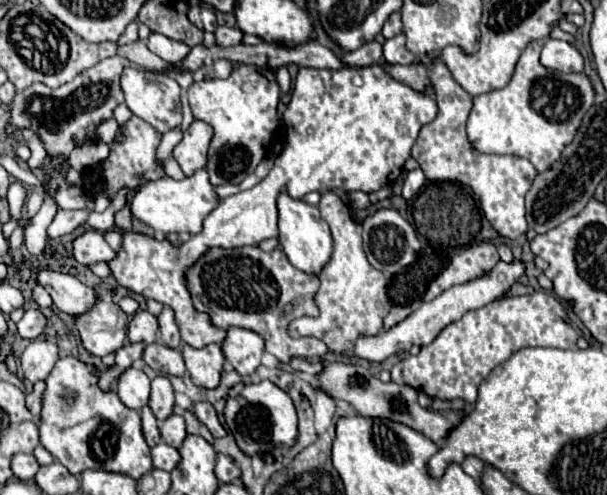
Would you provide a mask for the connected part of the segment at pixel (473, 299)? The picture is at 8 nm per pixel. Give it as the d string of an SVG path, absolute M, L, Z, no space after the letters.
M513 258L511 262L503 262L499 260L495 264L495 268L491 268L485 276L481 278L475 278L471 282L465 282L465 284L459 284L459 286L451 286L449 290L445 290L441 296L437 296L433 302L423 302L417 306L417 310L413 310L403 322L399 322L395 328L387 330L387 332L381 332L377 336L369 336L369 338L359 338L357 344L355 344L355 350L353 354L359 356L359 358L365 358L365 360L371 360L371 362L383 362L387 360L389 356L393 354L401 354L401 352L409 352L409 348L413 344L419 344L419 346L425 346L425 344L431 344L431 340L435 340L435 336L439 336L439 332L459 320L465 312L471 312L471 310L477 310L477 308L483 308L487 306L489 302L493 302L495 298L499 298L501 294L509 292L509 288L521 280L521 276L525 274L525 262L519 260L519 258Z

